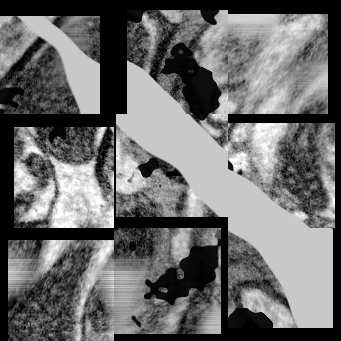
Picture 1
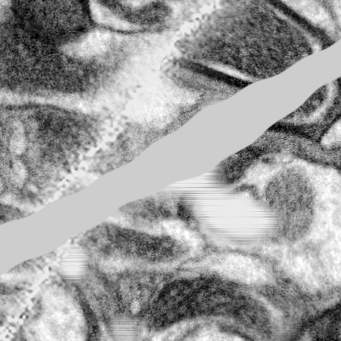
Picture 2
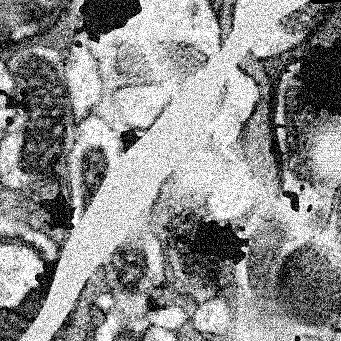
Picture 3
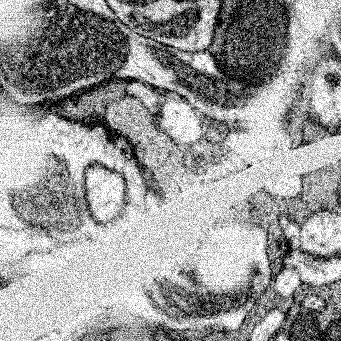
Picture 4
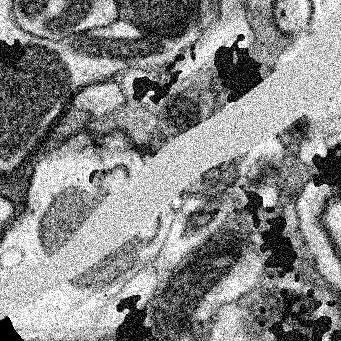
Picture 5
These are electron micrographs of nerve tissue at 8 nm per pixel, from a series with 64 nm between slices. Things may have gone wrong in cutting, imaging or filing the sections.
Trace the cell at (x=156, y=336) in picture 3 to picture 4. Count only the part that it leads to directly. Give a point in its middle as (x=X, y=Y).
(x=327, y=234)

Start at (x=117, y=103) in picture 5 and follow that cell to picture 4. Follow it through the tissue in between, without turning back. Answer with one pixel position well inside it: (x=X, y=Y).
(x=141, y=91)

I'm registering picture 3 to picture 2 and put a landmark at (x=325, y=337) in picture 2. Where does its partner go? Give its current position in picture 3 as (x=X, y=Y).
(x=40, y=11)

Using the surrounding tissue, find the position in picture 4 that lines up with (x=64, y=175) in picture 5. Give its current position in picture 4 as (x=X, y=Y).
(x=65, y=139)

